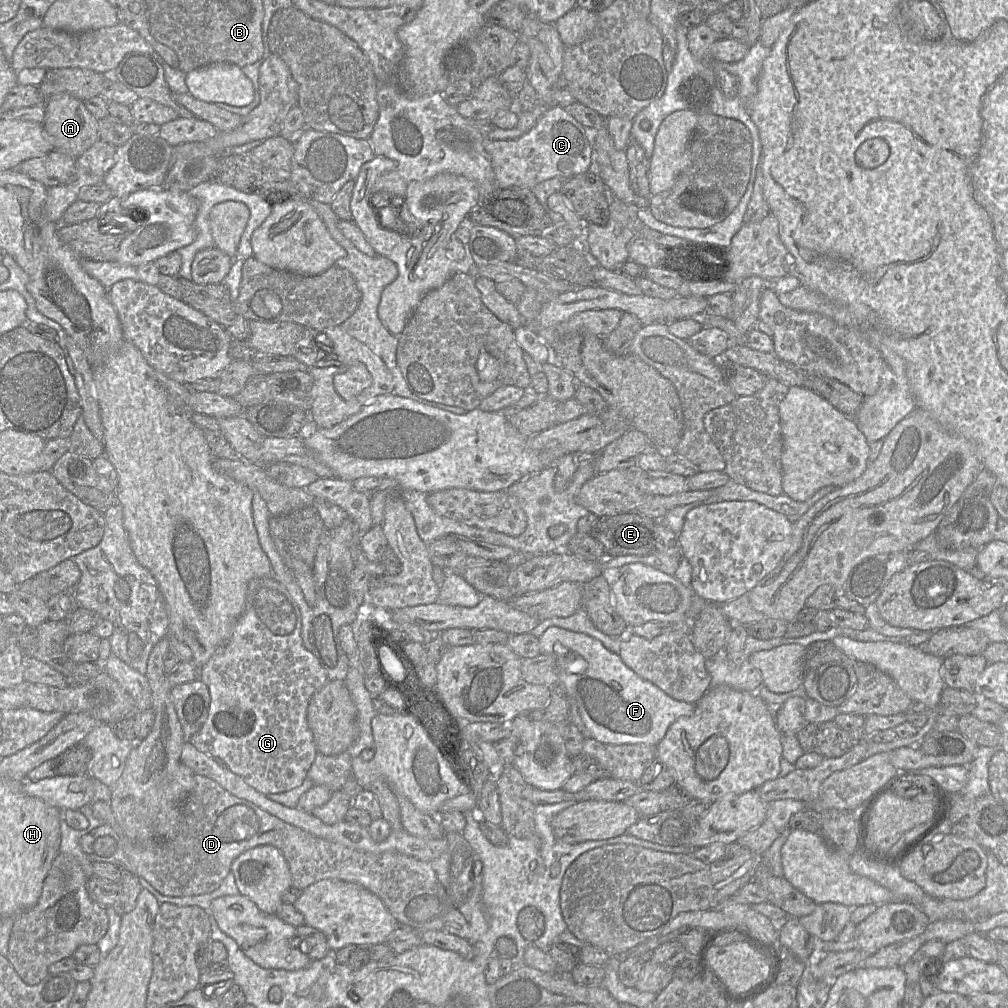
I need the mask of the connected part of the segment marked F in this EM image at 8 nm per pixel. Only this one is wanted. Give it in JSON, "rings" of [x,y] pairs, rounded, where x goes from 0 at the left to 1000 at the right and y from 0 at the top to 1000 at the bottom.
{"rings":[[[548,621],[538,629],[535,636],[536,649],[552,651],[554,681],[563,694],[572,699],[584,727],[583,732],[599,738],[652,739],[668,716],[675,711],[686,710],[689,705],[689,698],[663,690],[647,677],[632,670],[613,649],[606,647],[594,635],[582,629]]]}

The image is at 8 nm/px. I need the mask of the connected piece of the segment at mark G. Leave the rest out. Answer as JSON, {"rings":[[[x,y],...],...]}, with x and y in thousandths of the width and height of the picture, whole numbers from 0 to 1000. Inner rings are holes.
{"rings":[[[272,572],[251,574],[246,579],[242,607],[234,617],[229,632],[215,645],[207,656],[198,663],[197,673],[206,681],[208,687],[206,711],[199,723],[186,735],[190,737],[197,745],[220,754],[228,765],[239,771],[243,777],[262,789],[281,787],[297,781],[305,771],[306,765],[314,748],[311,728],[305,717],[305,701],[311,688],[319,683],[326,674],[314,652],[303,643],[299,626],[300,614],[298,604],[283,581]]]}

